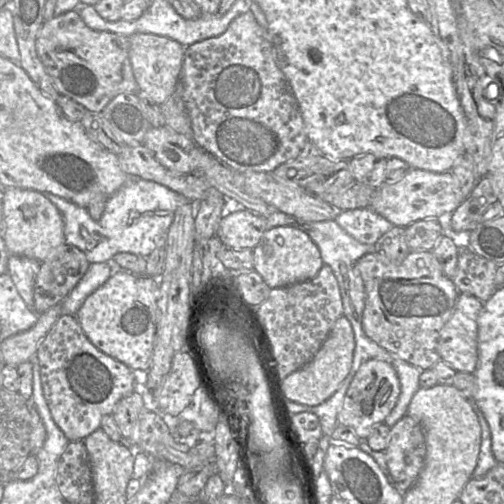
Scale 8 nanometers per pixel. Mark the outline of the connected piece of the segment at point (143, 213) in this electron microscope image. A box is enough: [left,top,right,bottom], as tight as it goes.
[43,178,187,316]

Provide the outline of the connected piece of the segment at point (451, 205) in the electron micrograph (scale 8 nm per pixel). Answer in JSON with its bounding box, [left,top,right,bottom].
[369,169,466,227]

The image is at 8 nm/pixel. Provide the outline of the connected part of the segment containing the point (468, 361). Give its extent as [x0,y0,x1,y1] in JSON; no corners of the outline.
[440,293,483,373]

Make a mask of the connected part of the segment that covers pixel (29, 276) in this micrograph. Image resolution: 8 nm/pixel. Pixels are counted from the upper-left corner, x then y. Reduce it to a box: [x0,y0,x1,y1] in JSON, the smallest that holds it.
[7,254,40,311]

